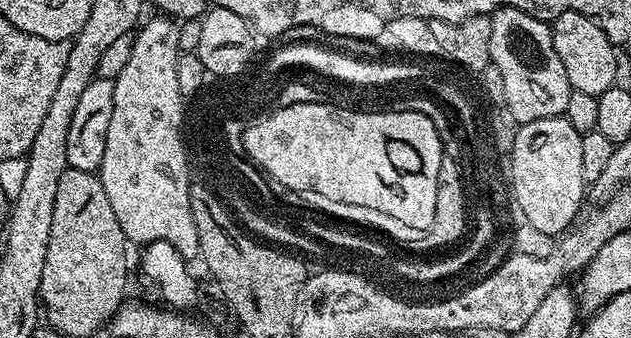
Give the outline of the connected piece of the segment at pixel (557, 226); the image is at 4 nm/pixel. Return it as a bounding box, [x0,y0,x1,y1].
[512,116,586,235]

